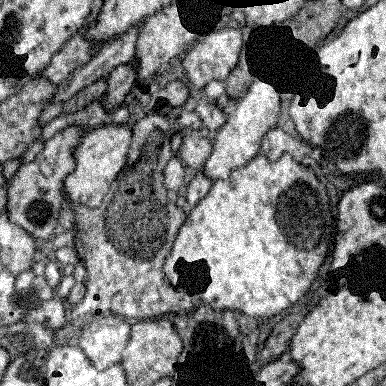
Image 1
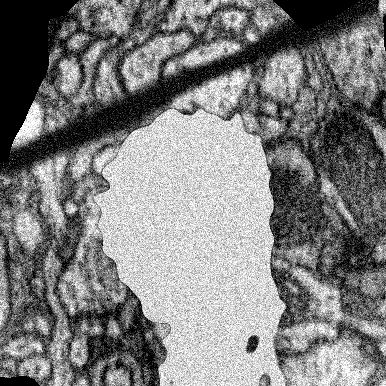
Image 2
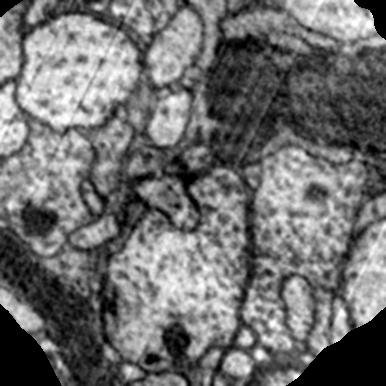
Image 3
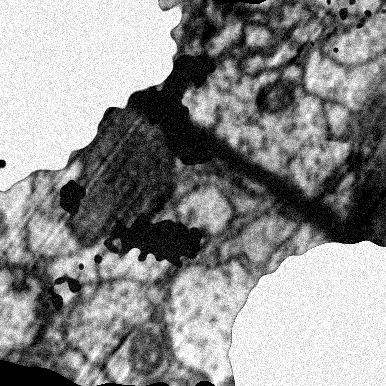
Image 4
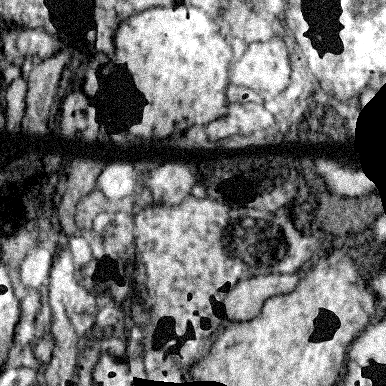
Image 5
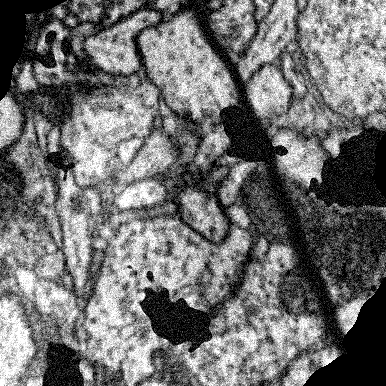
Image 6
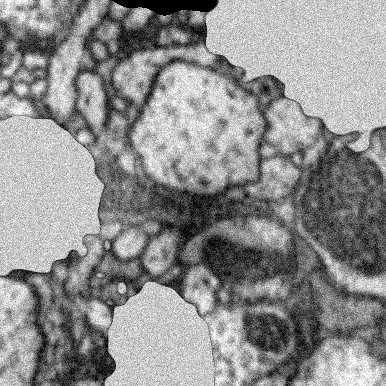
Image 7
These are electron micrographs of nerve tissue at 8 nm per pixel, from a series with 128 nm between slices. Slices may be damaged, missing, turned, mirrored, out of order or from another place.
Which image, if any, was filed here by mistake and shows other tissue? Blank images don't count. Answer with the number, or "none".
1

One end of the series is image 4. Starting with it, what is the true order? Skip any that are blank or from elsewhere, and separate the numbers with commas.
4, 3, 6, 2, 5, 7

